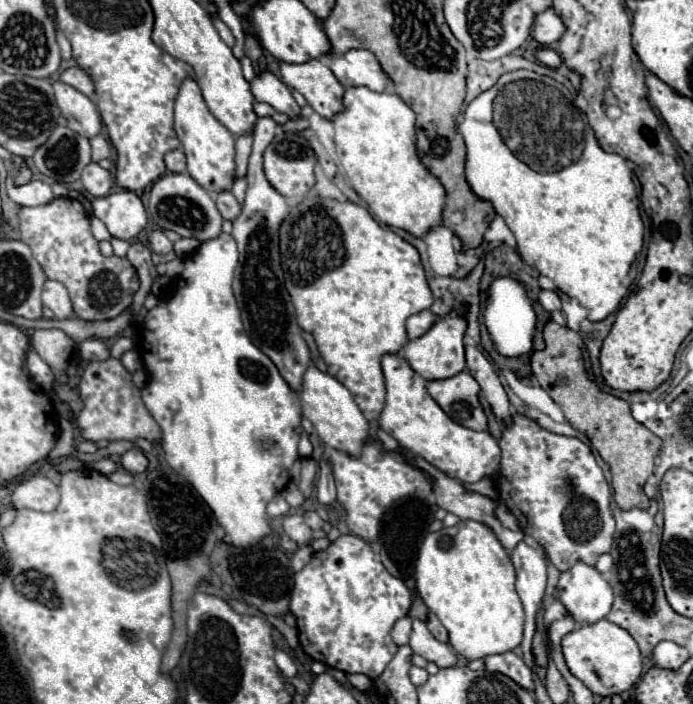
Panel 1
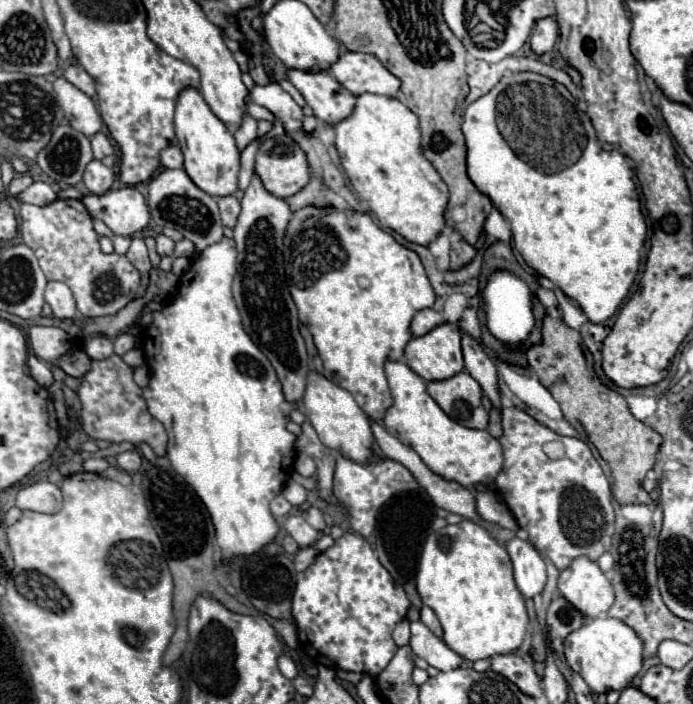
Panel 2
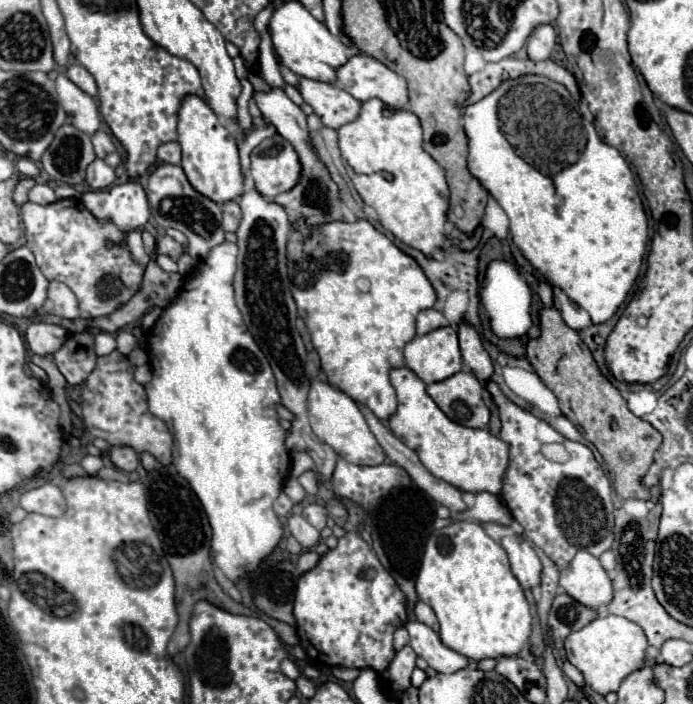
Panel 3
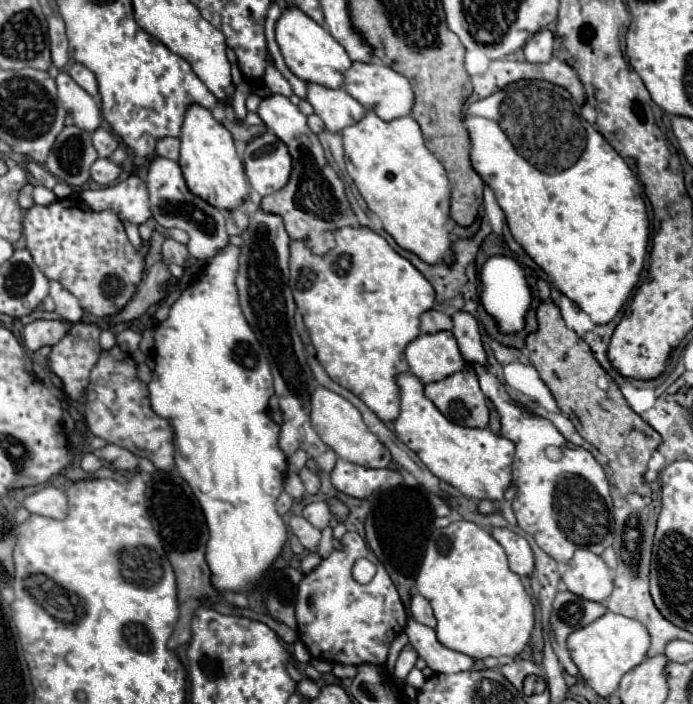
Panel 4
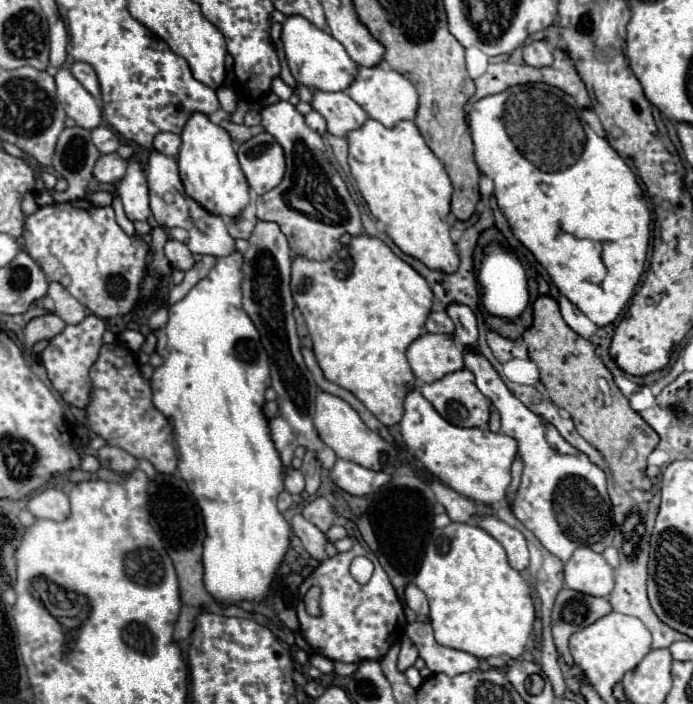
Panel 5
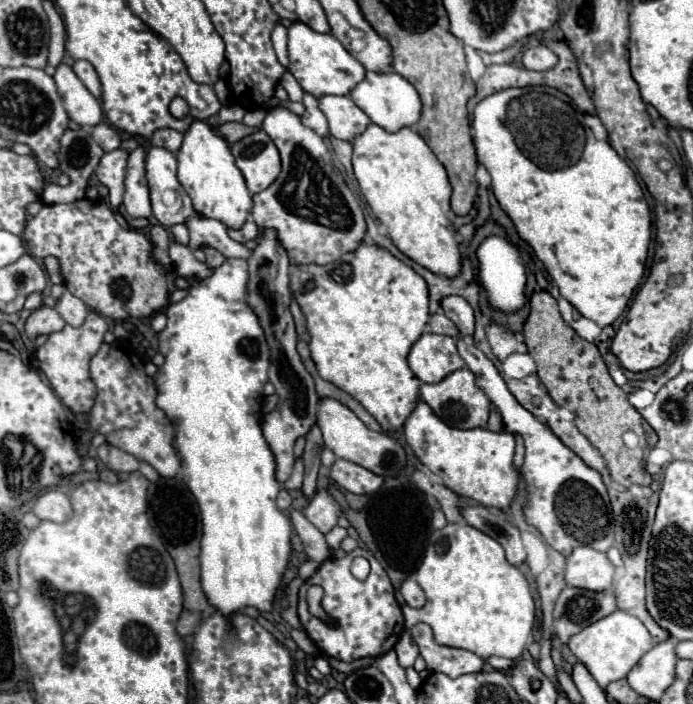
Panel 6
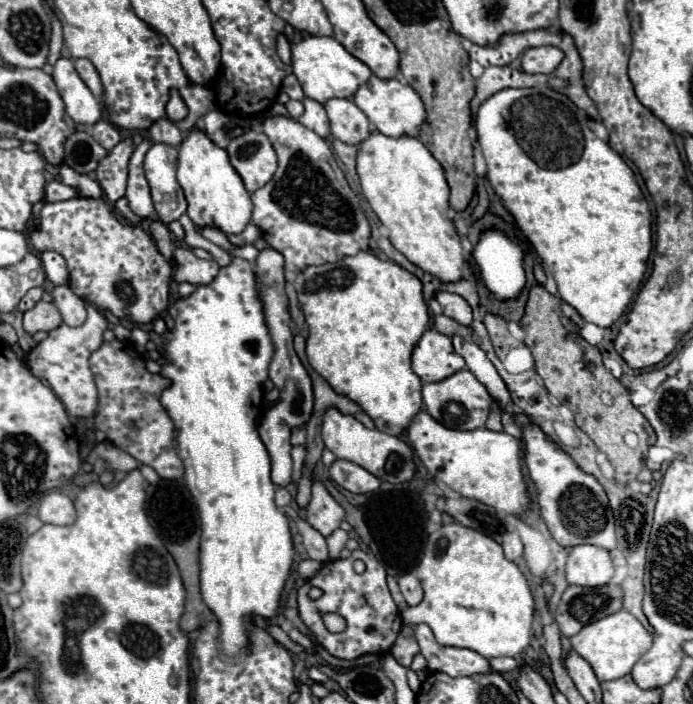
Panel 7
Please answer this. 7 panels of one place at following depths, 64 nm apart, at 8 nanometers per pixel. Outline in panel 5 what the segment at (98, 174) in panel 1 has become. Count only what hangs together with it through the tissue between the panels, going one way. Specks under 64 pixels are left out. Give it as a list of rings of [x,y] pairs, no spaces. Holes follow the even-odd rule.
[[[104,154],[94,166],[94,178],[104,184],[118,184],[126,174],[126,160],[114,154]]]

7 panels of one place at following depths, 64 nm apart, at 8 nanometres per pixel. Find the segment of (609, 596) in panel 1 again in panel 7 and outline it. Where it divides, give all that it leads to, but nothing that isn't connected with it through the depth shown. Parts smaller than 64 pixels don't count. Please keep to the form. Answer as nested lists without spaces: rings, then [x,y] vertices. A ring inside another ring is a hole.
[[[580,544],[574,546],[566,562],[566,578],[570,584],[578,586],[604,586],[614,574],[614,564],[610,552],[600,546]]]

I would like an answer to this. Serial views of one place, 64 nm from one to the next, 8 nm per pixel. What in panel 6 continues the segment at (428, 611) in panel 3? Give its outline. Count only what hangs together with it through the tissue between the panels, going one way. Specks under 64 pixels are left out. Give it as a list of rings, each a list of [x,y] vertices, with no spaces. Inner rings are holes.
[[[408,578],[408,580],[404,580],[404,582],[402,582],[400,592],[402,592],[402,596],[404,596],[406,604],[408,604],[408,606],[412,606],[412,608],[422,608],[422,606],[424,606],[424,602],[426,602],[424,590],[422,590],[422,588],[418,586],[418,582],[416,582],[416,580],[412,580],[412,578]]]

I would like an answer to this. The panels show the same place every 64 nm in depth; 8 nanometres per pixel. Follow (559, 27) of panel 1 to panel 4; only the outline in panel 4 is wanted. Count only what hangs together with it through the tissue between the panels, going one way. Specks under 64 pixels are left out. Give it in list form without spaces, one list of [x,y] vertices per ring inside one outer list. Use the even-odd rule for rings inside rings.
[[[542,30],[538,32],[534,38],[528,40],[528,44],[524,46],[524,54],[526,54],[526,60],[528,62],[534,62],[534,64],[544,64],[552,58],[552,42],[554,42],[554,36],[550,30]]]

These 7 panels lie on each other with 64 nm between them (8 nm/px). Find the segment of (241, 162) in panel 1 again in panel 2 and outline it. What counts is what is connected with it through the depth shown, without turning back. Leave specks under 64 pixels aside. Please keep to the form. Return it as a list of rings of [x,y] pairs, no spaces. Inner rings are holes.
[[[246,112],[244,116],[242,116],[242,122],[240,122],[240,126],[238,126],[238,130],[234,132],[234,138],[236,138],[236,144],[238,144],[238,148],[242,150],[248,142],[252,142],[254,138],[258,136],[258,126],[256,126],[256,120]]]

